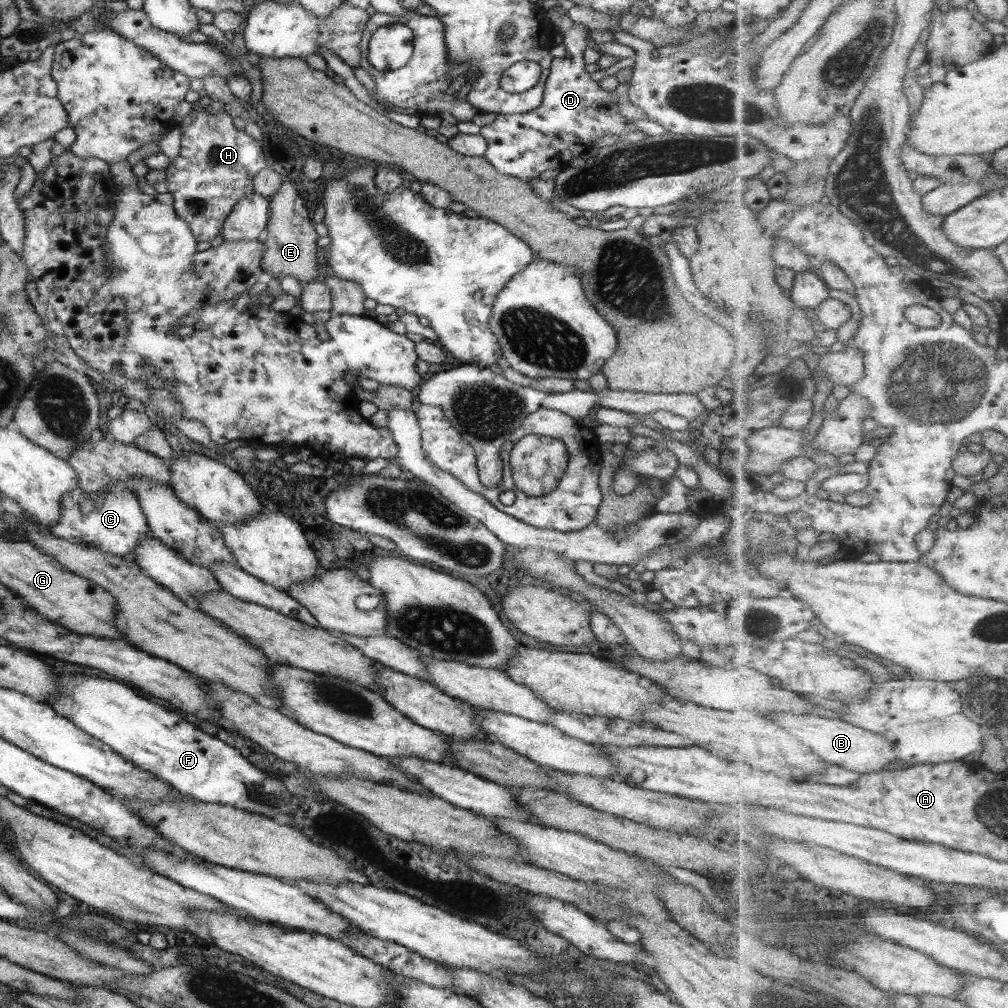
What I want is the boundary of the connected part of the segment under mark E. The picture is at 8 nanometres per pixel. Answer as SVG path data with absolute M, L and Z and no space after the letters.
M290 176L283 178L282 185L272 195L269 205L270 218L263 236L264 245L266 245L262 258L264 272L270 271L272 277L279 280L283 276L292 275L299 280L301 286L310 281L320 280L316 245L319 235L314 230L314 222L310 218L310 210L306 207L306 200L300 195L295 181Z

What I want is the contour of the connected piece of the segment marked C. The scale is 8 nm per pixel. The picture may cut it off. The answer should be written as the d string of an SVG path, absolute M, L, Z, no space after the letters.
M116 481L105 492L95 495L84 493L80 487L66 492L61 499L59 520L48 529L57 538L96 546L129 561L133 561L134 549L140 543L140 538L150 536L140 504L126 481Z

